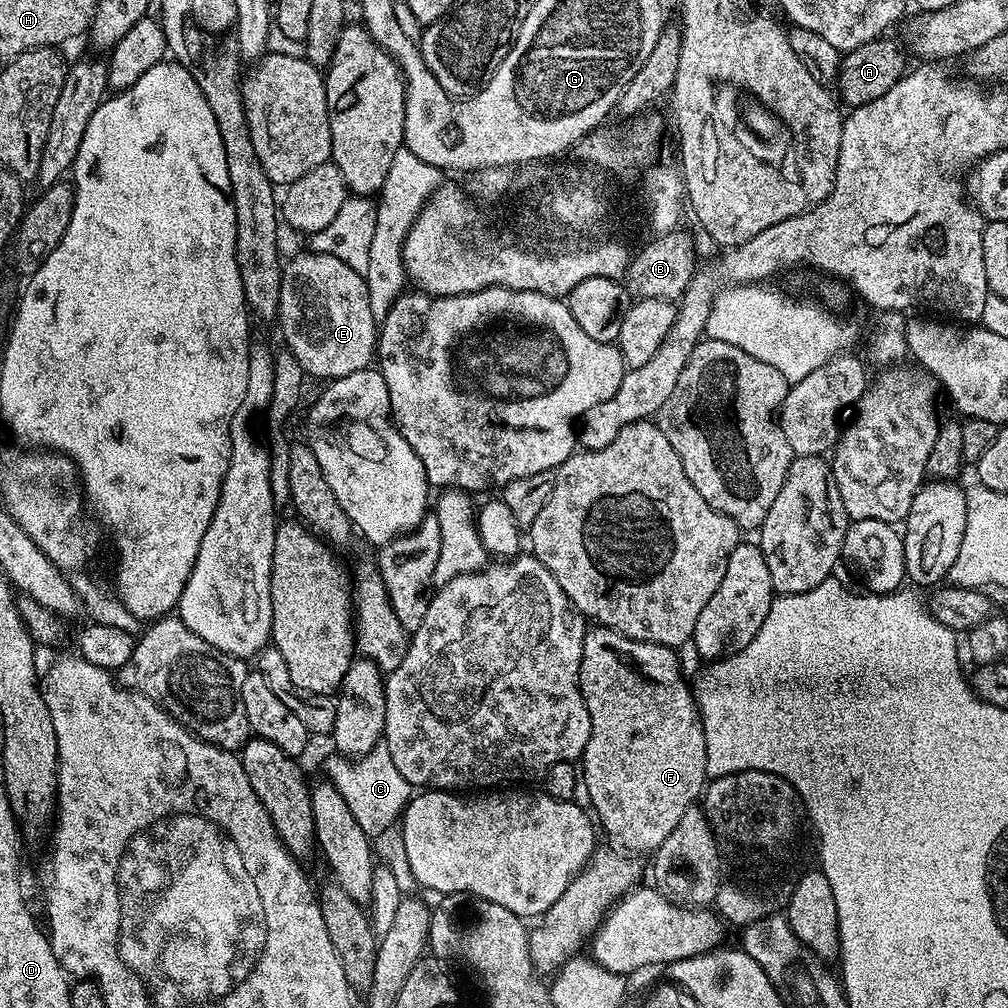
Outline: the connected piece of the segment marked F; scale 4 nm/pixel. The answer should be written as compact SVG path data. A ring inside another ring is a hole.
M599 626L589 627L585 631L582 666L580 667L580 693L586 702L586 710L590 714L590 742L586 742L586 750L582 757L582 788L585 793L588 791L588 800L592 803L593 808L591 811L594 813L599 827L604 827L612 835L611 843L617 849L628 854L655 853L656 849L662 846L662 842L666 842L666 838L670 838L670 834L674 831L674 826L678 826L682 814L686 814L686 810L701 799L706 781L709 779L706 770L706 734L700 721L700 710L696 707L696 698L689 681L687 684L684 679L686 676L680 667L680 658L675 648L626 638L614 630Z

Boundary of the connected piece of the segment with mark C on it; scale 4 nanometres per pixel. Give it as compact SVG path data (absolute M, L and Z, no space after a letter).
M381 740L367 755L350 759L339 754L332 754L325 766L327 781L334 785L346 806L353 812L358 826L369 838L380 834L384 829L395 825L412 797L411 784L406 782L390 757L389 744Z

